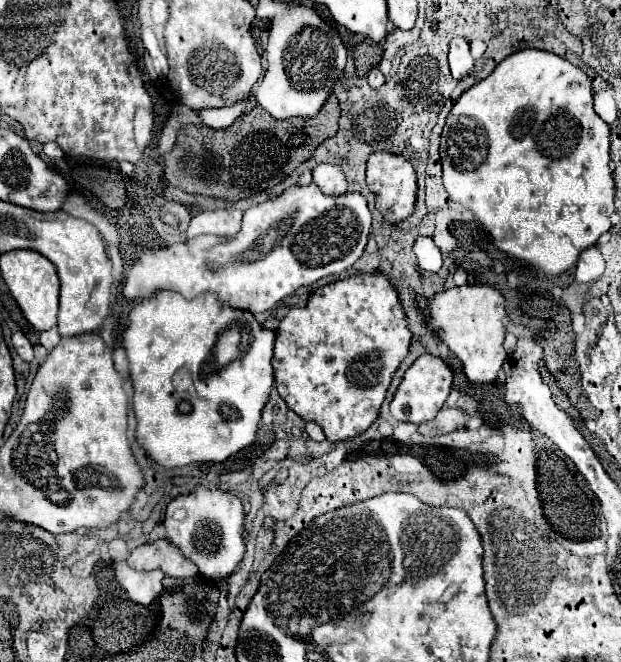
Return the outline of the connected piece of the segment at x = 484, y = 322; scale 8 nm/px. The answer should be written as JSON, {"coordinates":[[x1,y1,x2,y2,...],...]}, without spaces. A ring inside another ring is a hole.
{"coordinates":[[454,286,442,294,436,294,432,300,416,298,422,310,428,312,428,326,436,336,442,336,442,342,462,360,464,372,470,382,486,384,494,382,498,370,506,360,504,342,504,296,494,286]]}

